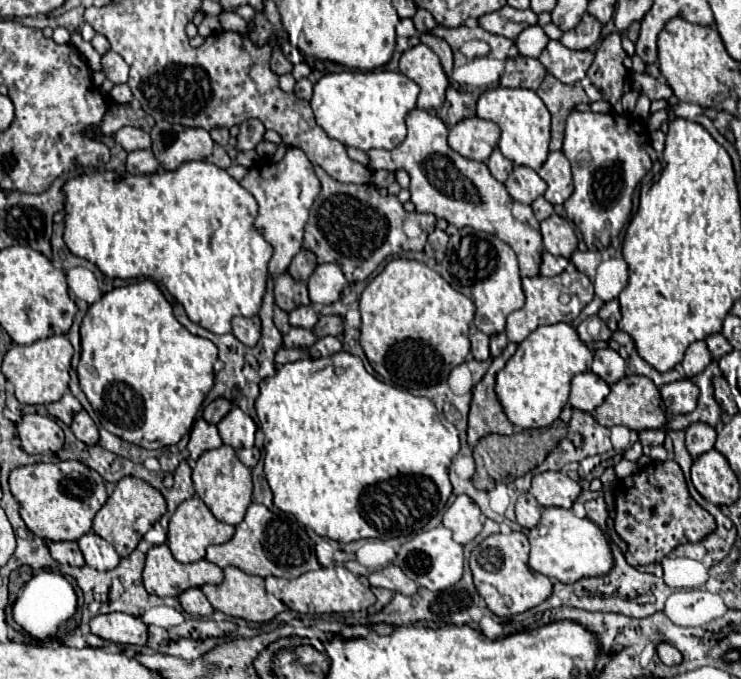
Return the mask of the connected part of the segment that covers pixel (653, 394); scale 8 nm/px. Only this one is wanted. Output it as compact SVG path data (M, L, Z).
M625 376L623 380L619 380L617 384L611 386L609 396L605 398L605 402L595 410L595 418L601 426L617 426L623 424L631 430L645 430L645 428L663 428L669 418L665 416L663 408L661 408L661 394L659 388L653 384L653 380L645 378L645 376Z

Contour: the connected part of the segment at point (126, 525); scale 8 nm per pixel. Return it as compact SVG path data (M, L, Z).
M125 476L115 484L113 494L107 498L105 506L97 512L93 520L93 532L99 534L109 544L113 544L119 556L129 556L141 542L143 534L165 514L165 510L167 504L159 490L149 486L145 480Z

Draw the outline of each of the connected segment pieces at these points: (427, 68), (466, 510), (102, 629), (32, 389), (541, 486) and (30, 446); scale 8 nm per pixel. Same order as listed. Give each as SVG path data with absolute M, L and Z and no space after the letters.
M417 44L403 52L399 68L407 78L411 78L421 88L417 108L429 110L443 106L449 80L441 68L437 54L429 46Z
M465 494L457 496L451 508L443 516L443 526L453 532L453 540L459 544L469 544L483 528L483 514L479 506Z
M111 612L95 616L91 620L91 632L103 640L117 644L145 644L147 624L141 618L123 612Z
M49 336L29 346L13 344L3 358L3 376L13 384L15 396L23 404L51 404L69 390L69 366L73 346L65 336Z
M543 472L533 476L529 492L541 506L571 508L581 494L581 486L563 472Z
M25 414L17 424L21 448L27 454L49 454L59 452L63 448L65 434L59 424L49 416Z

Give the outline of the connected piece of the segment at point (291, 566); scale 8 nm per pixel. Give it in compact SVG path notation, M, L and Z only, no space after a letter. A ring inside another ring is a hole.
M251 504L241 524L237 524L235 536L219 546L209 546L207 556L209 562L219 568L235 566L247 574L255 576L281 576L281 578L297 578L309 570L319 570L319 562L315 556L315 544L307 536L305 528L293 518L285 514L273 514L263 504Z

